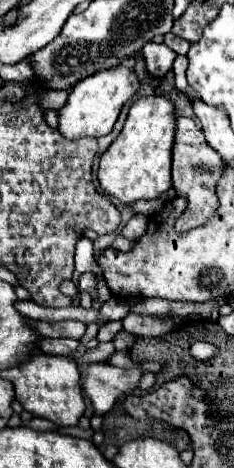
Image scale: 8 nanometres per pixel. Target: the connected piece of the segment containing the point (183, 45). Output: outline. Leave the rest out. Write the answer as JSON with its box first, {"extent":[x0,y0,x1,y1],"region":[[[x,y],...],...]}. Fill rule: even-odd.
{"extent":[165,34,189,54],"region":[[[165,34],[165,44],[173,50],[173,52],[177,52],[177,54],[187,54],[187,50],[189,50],[189,42],[185,42],[183,38],[179,38],[179,36],[175,36],[175,34]]]}

